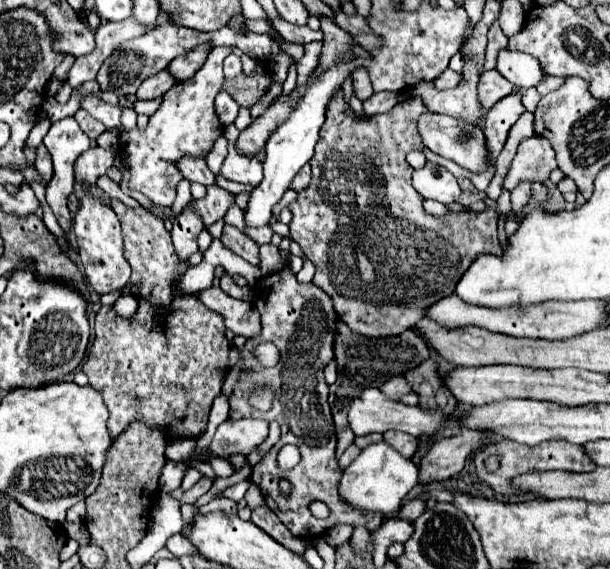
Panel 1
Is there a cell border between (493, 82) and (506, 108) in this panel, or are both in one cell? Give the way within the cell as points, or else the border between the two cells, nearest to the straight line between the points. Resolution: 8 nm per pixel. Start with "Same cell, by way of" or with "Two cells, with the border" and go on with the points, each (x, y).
Two cells, with the border (486, 112), (490, 111), (499, 101), (501, 101), (501, 99), (507, 98), (509, 95), (515, 93), (522, 94)

